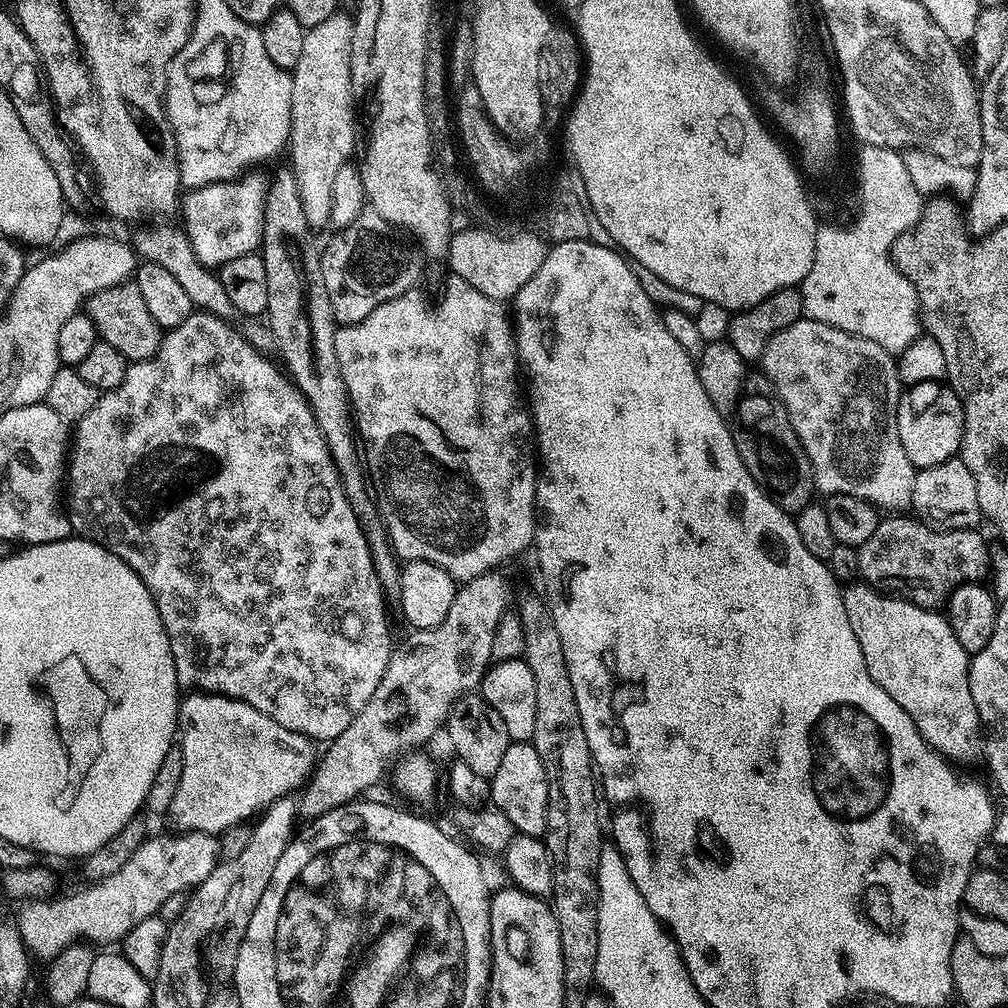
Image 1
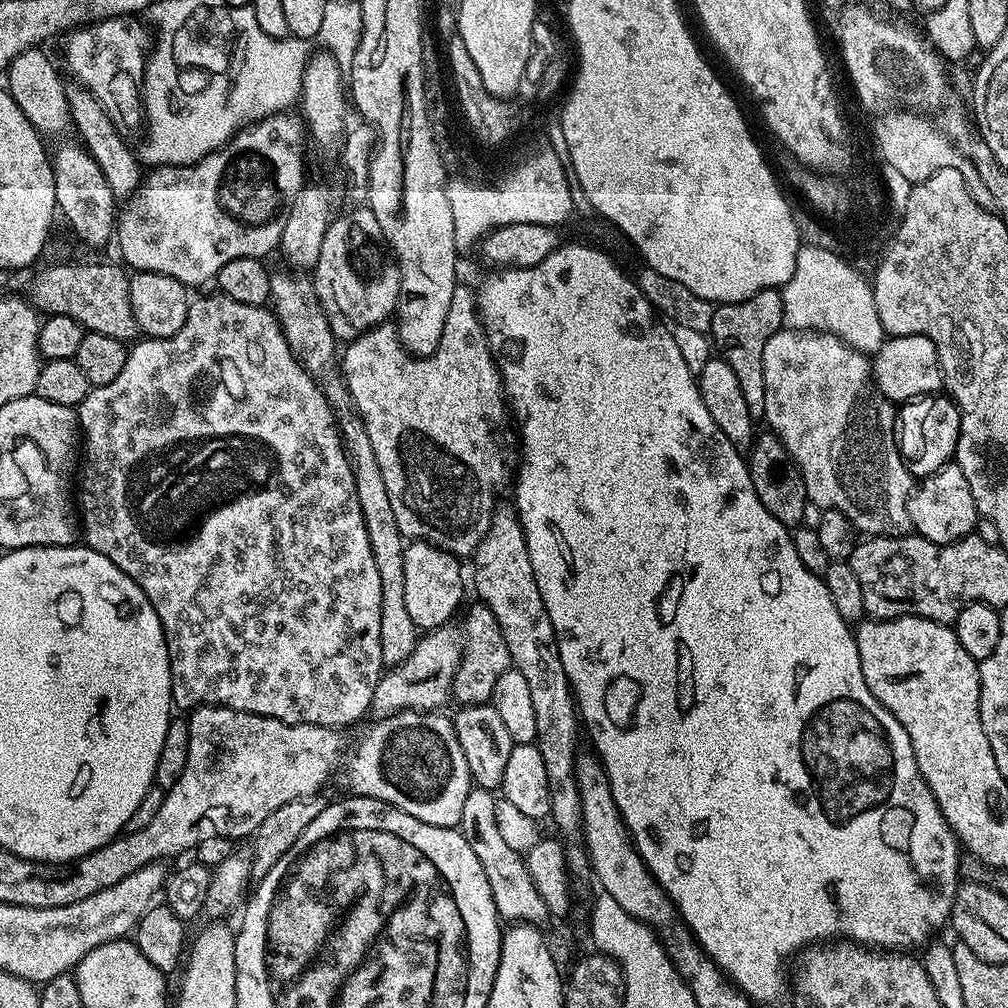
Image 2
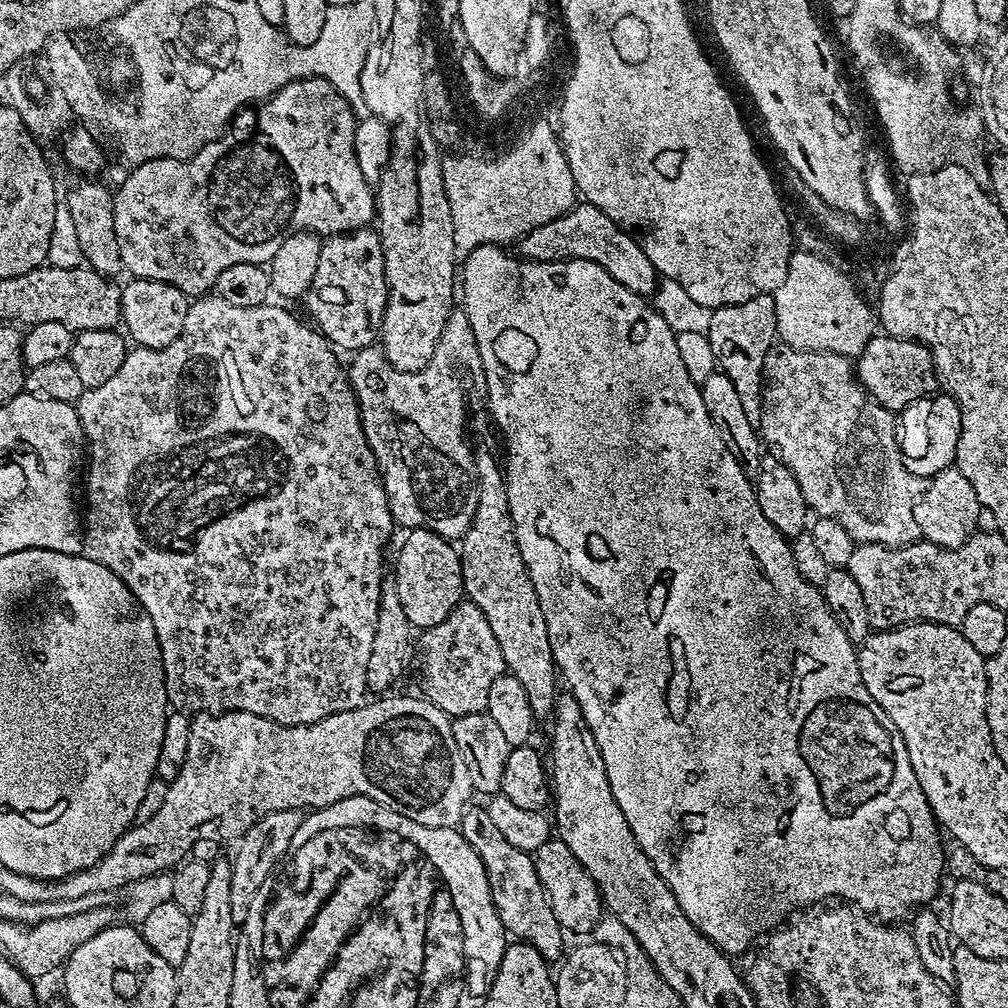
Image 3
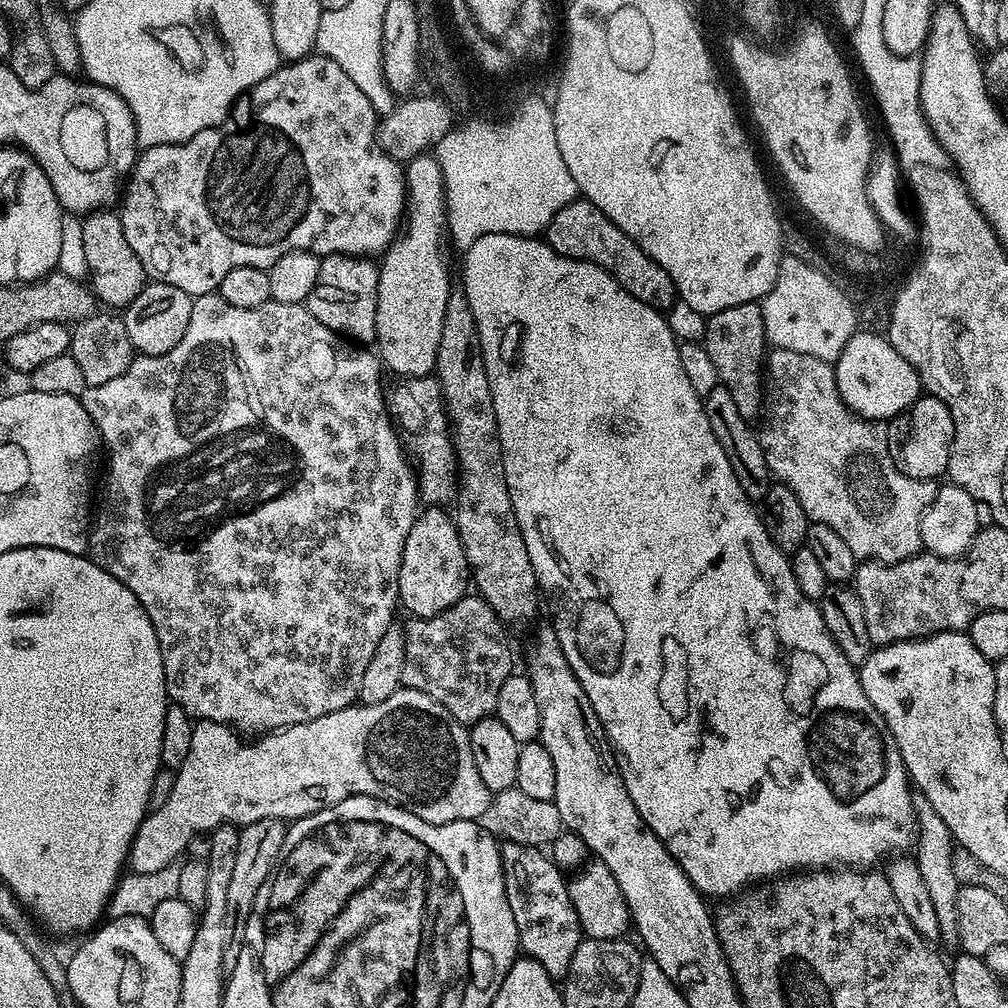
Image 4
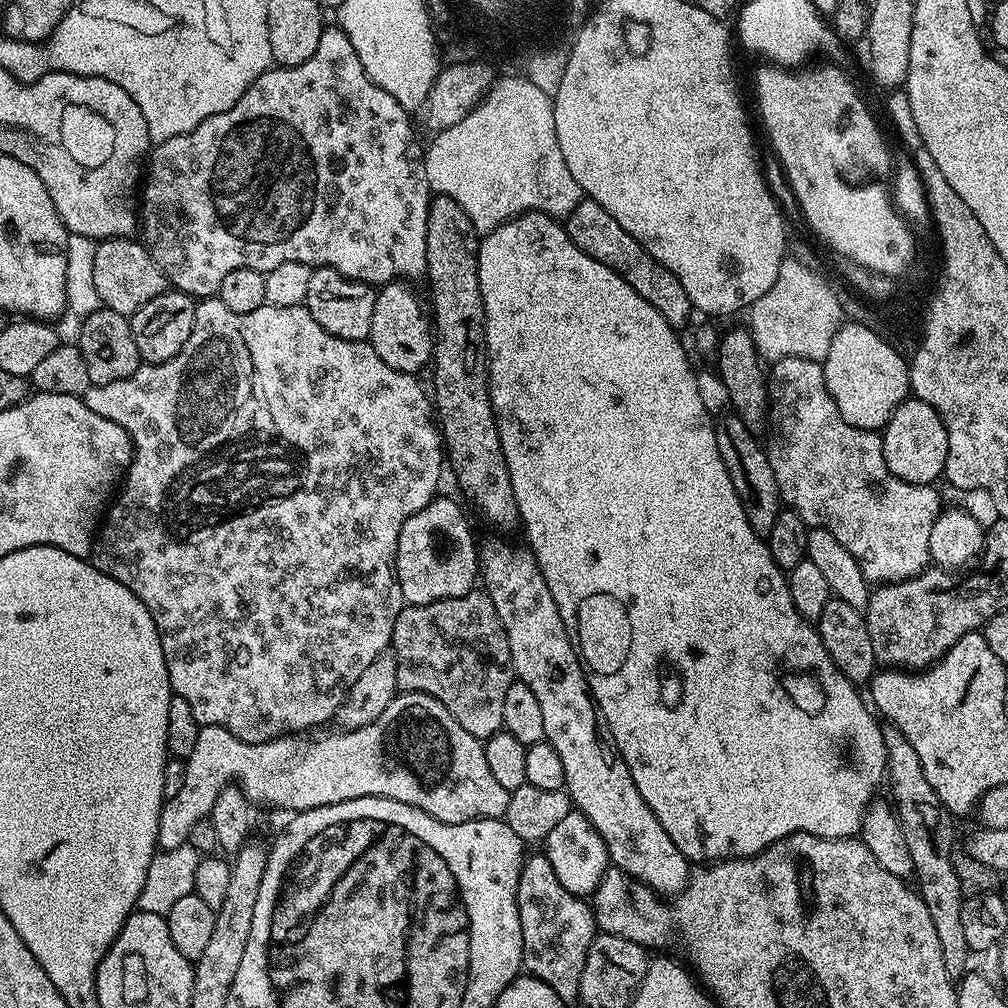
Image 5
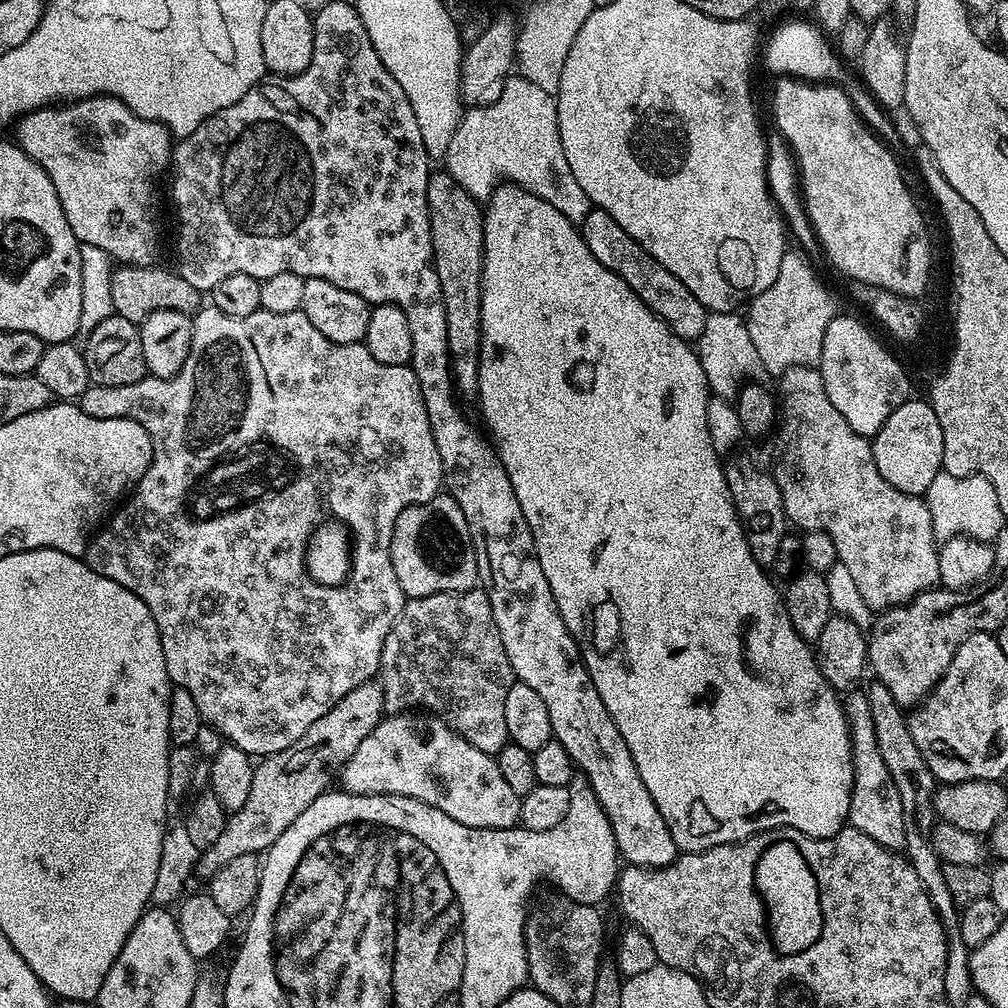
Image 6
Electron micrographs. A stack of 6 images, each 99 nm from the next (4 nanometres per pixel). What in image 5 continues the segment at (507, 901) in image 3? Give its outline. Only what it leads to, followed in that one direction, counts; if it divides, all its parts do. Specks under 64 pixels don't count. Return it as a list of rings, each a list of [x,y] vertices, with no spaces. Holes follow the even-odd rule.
[[[544,854],[525,859],[518,878],[516,901],[522,926],[523,971],[550,985],[565,1006],[575,1005],[580,998],[582,966],[586,966],[590,942],[598,934],[591,903],[583,896],[570,894],[558,882],[558,874],[554,874],[554,866],[550,866]]]

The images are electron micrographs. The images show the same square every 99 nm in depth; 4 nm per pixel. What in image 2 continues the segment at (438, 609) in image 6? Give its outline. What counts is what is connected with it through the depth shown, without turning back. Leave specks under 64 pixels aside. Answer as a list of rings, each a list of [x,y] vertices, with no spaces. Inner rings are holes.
[[[482,603],[473,604],[473,608],[464,616],[464,624],[462,623],[464,651],[460,653],[460,665],[452,679],[450,693],[451,699],[457,700],[457,705],[460,706],[489,703],[492,699],[494,682],[502,678],[502,674],[508,671],[512,663],[510,650],[502,638],[502,630],[494,614]]]

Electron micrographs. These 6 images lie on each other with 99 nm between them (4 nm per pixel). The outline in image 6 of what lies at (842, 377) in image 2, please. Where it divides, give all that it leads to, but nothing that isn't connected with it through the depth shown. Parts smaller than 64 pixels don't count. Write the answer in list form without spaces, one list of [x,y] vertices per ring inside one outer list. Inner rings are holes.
[[[794,366],[779,373],[778,380],[778,427],[774,432],[776,449],[772,452],[770,471],[782,494],[785,517],[804,532],[830,534],[838,563],[846,566],[850,578],[854,578],[854,586],[858,586],[861,601],[870,610],[907,604],[919,592],[937,587],[940,584],[938,541],[932,529],[927,499],[890,486],[890,482],[878,474],[869,437],[850,430],[846,418],[842,418],[834,402],[826,398],[819,367]]]

